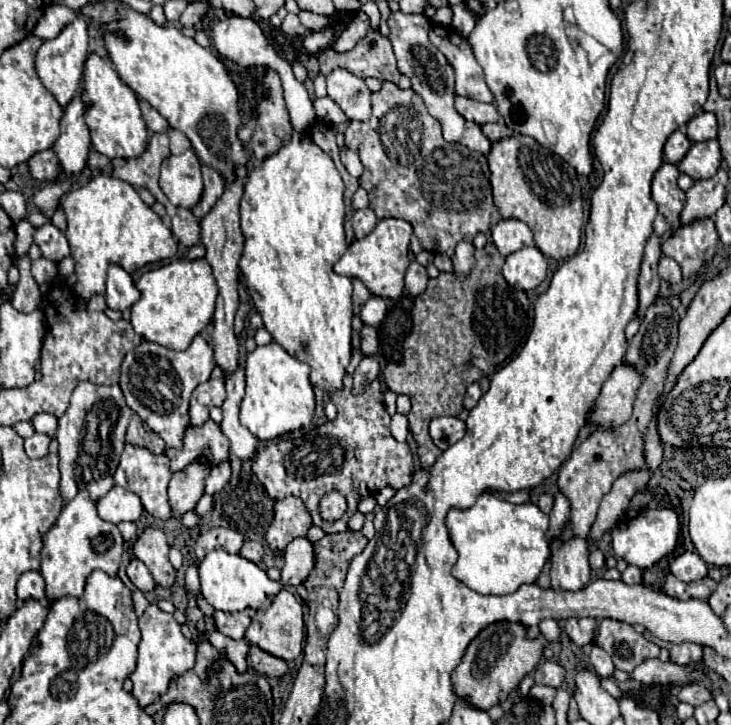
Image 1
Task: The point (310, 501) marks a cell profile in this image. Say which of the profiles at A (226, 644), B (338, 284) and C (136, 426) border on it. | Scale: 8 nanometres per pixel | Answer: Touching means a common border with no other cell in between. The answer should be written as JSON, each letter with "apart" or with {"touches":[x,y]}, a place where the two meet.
{"A":"apart","B":{"touches":[342,387]},"C":"apart"}

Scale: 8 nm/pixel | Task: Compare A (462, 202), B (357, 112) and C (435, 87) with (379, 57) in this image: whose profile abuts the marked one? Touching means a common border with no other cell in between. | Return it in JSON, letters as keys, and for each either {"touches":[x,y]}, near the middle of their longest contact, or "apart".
{"A":{"touches":[389,81]},"B":{"touches":[348,72]},"C":{"touches":[395,62]}}

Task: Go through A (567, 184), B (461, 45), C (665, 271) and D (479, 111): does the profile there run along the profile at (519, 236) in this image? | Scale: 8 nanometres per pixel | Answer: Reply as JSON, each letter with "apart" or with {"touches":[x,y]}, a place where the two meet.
{"A":{"touches":[525,223]},"B":"apart","C":"apart","D":"apart"}

